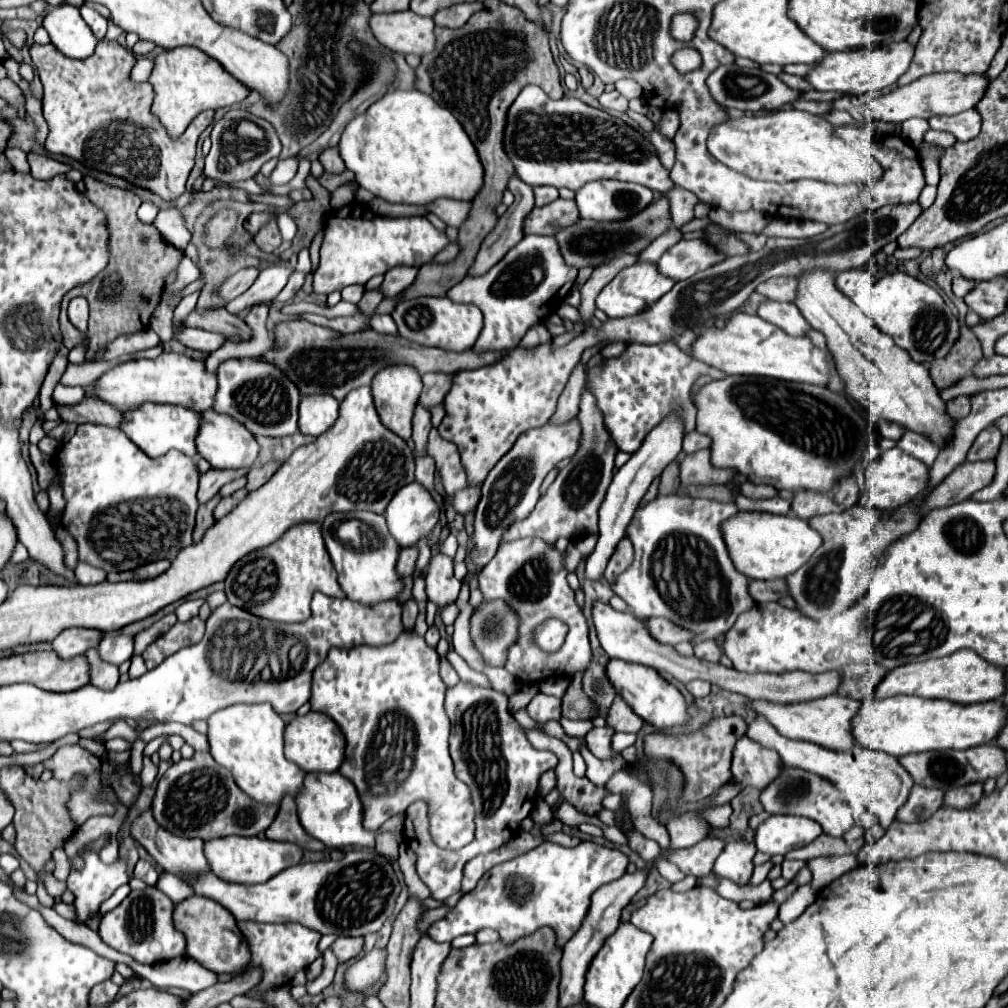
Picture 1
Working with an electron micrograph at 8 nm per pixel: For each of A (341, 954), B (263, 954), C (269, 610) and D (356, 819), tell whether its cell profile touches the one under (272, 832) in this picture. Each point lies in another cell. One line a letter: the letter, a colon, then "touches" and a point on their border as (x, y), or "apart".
A: apart
B: apart
C: apart
D: touches (304, 828)

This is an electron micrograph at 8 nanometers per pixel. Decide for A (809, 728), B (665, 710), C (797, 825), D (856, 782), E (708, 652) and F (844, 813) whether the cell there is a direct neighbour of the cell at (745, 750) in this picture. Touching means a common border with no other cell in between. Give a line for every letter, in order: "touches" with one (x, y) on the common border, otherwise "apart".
A: apart
B: apart
C: apart
D: touches (767, 748)
E: apart
F: touches (773, 781)

